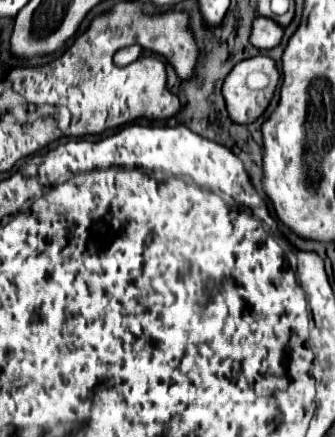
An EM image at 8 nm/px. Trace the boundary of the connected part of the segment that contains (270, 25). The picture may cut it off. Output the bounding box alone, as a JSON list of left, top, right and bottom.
[250,17,284,51]

